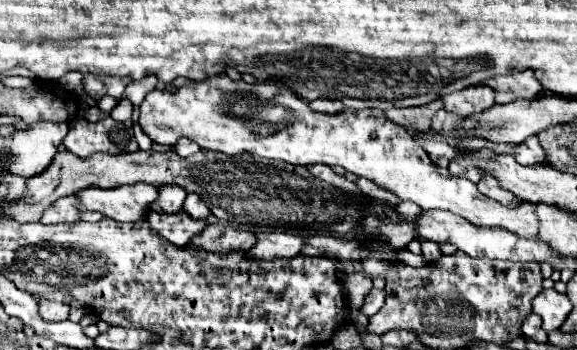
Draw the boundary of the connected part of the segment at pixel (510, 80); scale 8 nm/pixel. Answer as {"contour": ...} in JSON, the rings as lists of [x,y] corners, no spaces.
{"contour":[[[523,71],[519,75],[503,75],[483,81],[495,91],[495,103],[511,103],[515,99],[535,99],[543,89],[541,83],[535,79],[533,71]]]}

